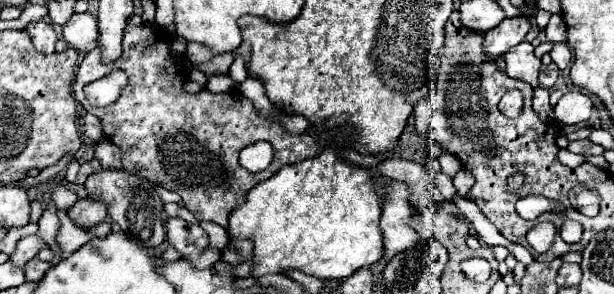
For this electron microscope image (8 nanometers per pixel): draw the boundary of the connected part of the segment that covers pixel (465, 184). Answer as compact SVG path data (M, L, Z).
M464 167L454 177L454 187L462 197L466 197L466 191L472 187L472 183L474 183L474 177L468 171L464 171Z

